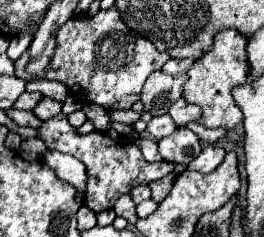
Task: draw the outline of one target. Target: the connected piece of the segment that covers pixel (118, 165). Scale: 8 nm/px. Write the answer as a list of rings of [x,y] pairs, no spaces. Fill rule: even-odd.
[[[66,114],[44,120],[40,126],[40,138],[46,142],[48,150],[72,154],[74,158],[84,162],[86,174],[88,174],[88,188],[84,192],[84,204],[96,214],[112,208],[116,204],[116,200],[122,194],[128,194],[134,186],[150,184],[152,180],[158,180],[172,172],[172,164],[168,164],[168,162],[156,162],[156,164],[146,162],[140,148],[136,148],[136,144],[126,136],[112,140],[110,136],[106,136],[102,132],[90,132],[90,134],[82,134],[82,136],[76,134],[76,128],[70,126]]]

